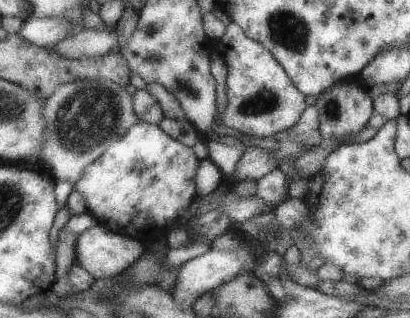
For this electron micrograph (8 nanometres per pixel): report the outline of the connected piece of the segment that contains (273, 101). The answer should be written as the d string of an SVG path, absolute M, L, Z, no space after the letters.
M235 23L225 27L221 55L227 67L226 106L220 114L221 125L245 136L265 138L290 129L305 109L305 97L293 87L285 71L261 43L249 39Z

